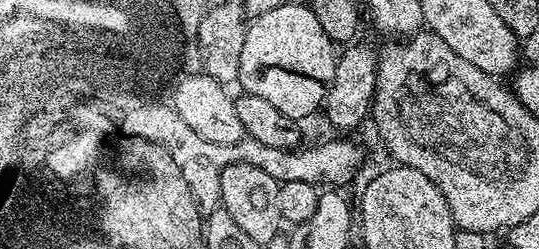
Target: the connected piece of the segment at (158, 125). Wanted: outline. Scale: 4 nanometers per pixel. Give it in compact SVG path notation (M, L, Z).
M141 104L136 112L130 112L130 122L134 126L134 130L144 133L146 136L152 136L154 139L164 141L175 152L176 159L179 164L183 164L181 168L182 174L188 175L192 181L192 188L198 193L201 198L202 206L212 206L220 199L220 175L222 170L228 164L249 164L250 166L258 166L262 170L266 170L266 174L270 174L270 178L279 180L281 184L286 182L310 182L320 186L344 186L340 184L348 184L356 176L356 171L360 168L360 163L363 162L364 156L360 153L360 148L352 140L324 140L321 144L312 144L309 148L305 146L297 147L295 150L285 150L278 147L266 146L266 142L258 142L250 135L244 135L236 144L215 144L209 145L201 143L201 140L195 139L189 133L185 124L177 119L176 115L169 112L161 106L153 104Z

